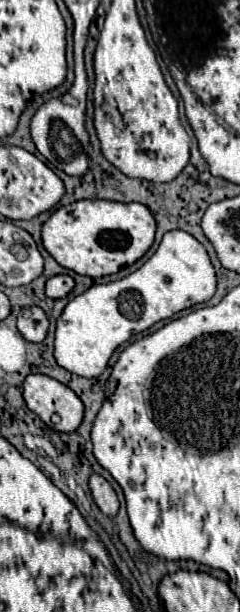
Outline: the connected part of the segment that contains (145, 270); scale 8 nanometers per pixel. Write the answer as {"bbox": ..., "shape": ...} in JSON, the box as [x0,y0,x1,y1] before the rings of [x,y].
{"bbox":[55,231,215,377],"shape":[[[167,231],[157,251],[137,271],[113,283],[93,285],[67,303],[57,319],[55,361],[79,377],[99,377],[121,343],[161,319],[209,301],[215,285],[215,269],[205,247],[185,231]]]}

